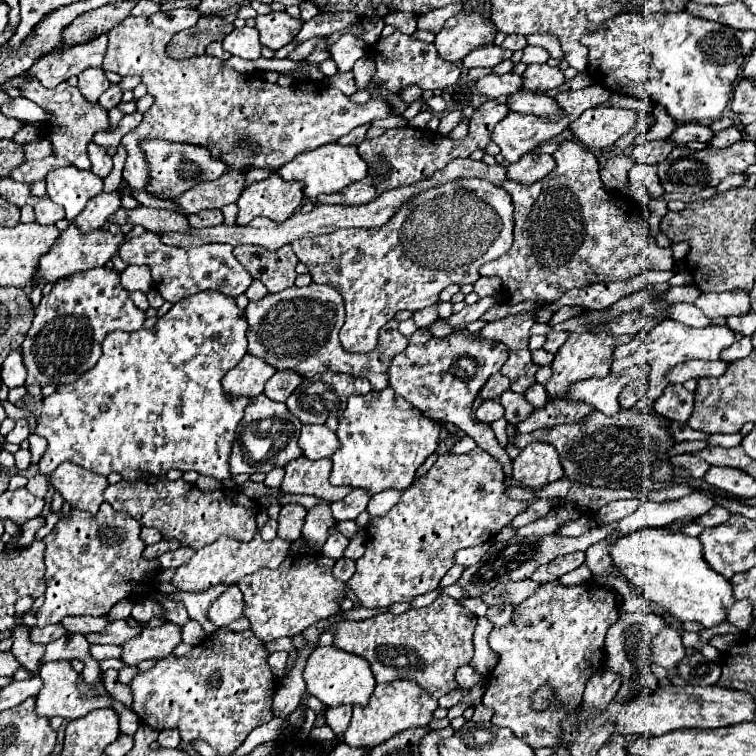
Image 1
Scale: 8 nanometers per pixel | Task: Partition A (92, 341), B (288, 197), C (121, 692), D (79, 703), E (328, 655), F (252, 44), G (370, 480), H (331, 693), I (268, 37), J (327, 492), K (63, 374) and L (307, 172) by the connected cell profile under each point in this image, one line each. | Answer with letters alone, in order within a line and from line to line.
A K
B
C
D
E H
F
G
I
J
L

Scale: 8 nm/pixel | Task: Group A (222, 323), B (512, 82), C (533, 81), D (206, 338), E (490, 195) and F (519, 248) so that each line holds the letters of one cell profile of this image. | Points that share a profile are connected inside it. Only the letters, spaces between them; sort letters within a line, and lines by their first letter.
A D
B
C
E
F

